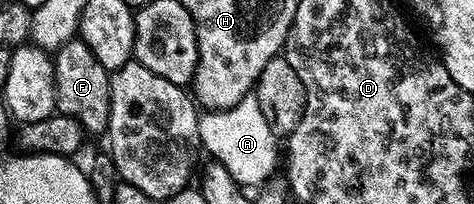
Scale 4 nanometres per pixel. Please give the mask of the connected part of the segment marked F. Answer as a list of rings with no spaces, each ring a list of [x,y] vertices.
[[[73,38],[57,49],[56,65],[56,112],[70,116],[84,127],[85,133],[103,133],[110,118],[110,74],[94,56],[94,50],[86,42]]]

